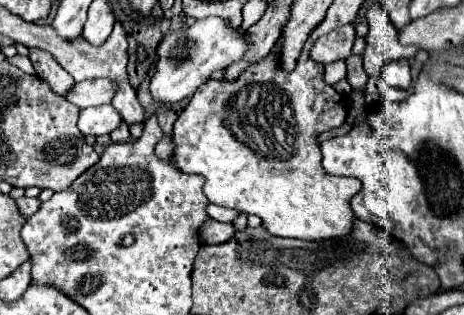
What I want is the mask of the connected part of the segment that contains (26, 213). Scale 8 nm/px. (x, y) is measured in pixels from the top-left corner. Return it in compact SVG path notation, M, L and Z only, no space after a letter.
M23 196L16 200L18 204L18 208L20 208L20 213L25 217L28 218L32 214L34 214L40 207L41 201L38 197L27 197Z

